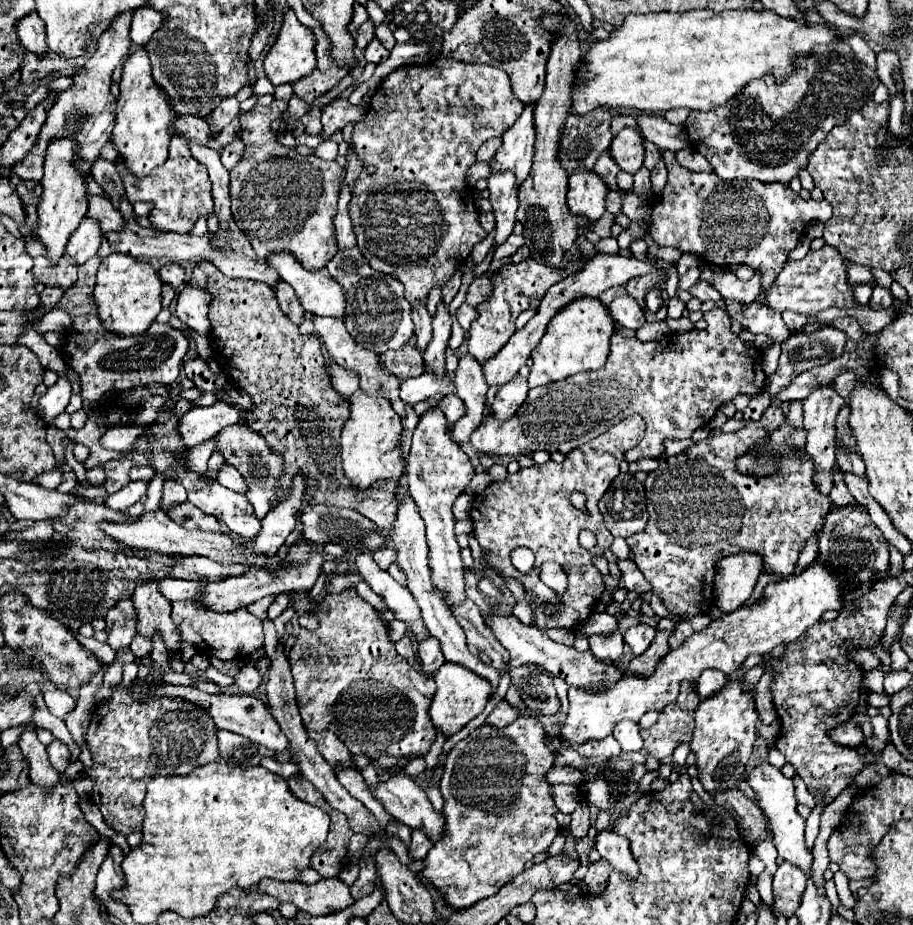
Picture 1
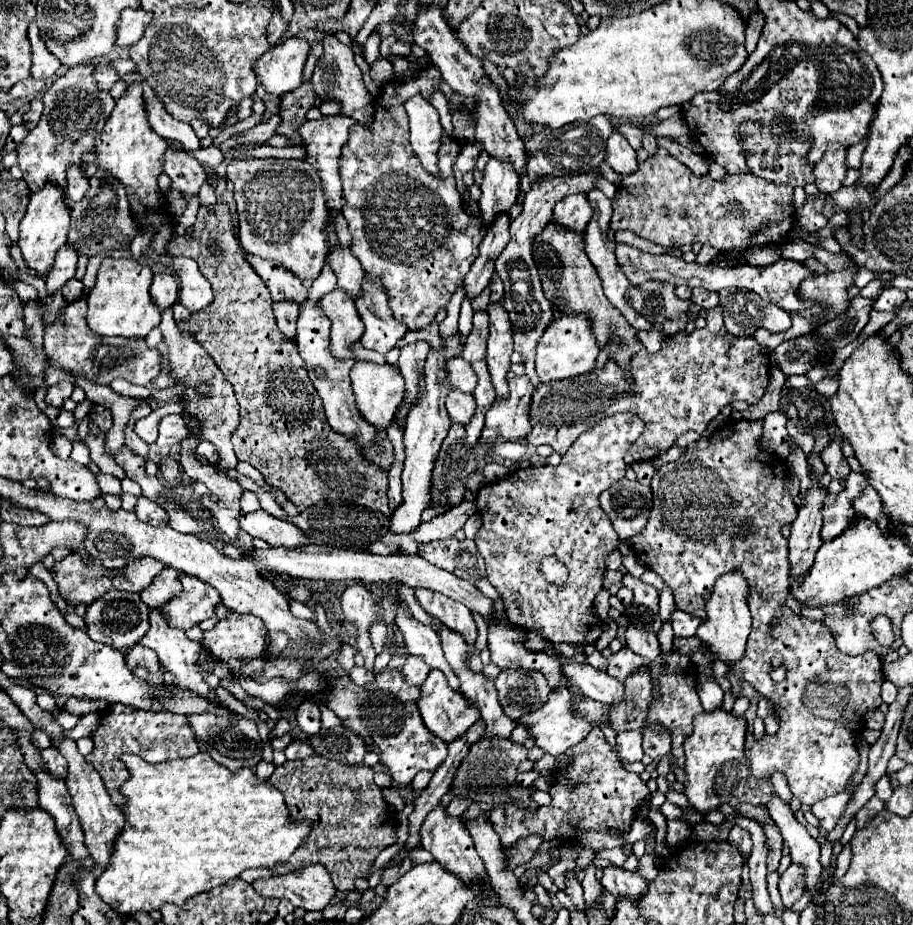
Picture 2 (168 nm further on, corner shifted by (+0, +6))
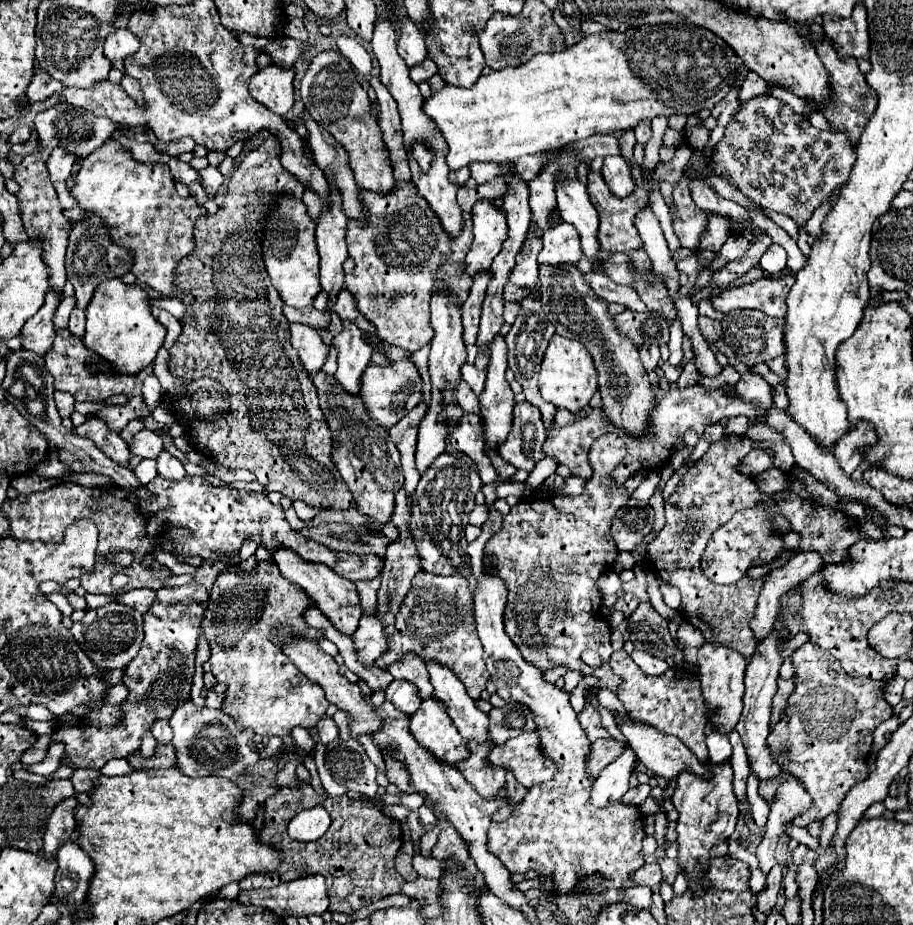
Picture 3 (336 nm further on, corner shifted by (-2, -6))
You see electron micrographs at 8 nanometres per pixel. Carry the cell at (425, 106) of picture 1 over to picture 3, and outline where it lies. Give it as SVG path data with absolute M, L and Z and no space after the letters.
M397 180L387 194L361 188L359 200L363 202L365 218L347 220L345 240L349 256L355 260L355 270L345 276L345 286L381 340L417 352L433 338L429 302L435 282L443 282L451 290L457 306L467 300L473 276L465 274L465 256L473 242L473 232L463 228L459 236L449 236L413 180Z

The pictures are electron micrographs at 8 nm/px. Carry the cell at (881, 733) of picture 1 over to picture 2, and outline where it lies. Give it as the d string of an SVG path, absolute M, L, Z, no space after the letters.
M851 792L837 794L837 796L831 796L831 798L823 798L821 802L815 802L811 806L813 816L819 820L819 826L825 832L835 828L835 824L839 820L839 814L845 810L845 804L849 802L849 798L851 798Z

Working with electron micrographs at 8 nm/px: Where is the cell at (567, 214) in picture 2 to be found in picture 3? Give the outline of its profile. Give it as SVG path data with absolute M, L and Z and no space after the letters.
M561 222L543 234L543 250L539 252L539 264L563 264L579 262L583 256L579 232L569 222Z

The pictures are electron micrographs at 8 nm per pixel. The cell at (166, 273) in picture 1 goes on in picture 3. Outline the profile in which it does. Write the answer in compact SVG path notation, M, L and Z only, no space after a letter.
M153 306L151 308L151 312L153 312L153 316L165 326L165 330L167 330L167 336L165 336L165 348L169 348L169 346L173 346L175 344L175 340L177 340L177 336L179 336L179 332L181 332L181 322L177 320L177 318L173 318L171 314L167 314L165 310L161 310L159 306Z

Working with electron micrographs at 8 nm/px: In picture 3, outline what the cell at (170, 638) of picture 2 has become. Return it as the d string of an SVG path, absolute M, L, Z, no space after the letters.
M183 700L177 710L173 712L169 720L173 728L173 746L177 752L179 770L187 776L221 776L235 780L239 778L247 768L255 766L261 756L257 750L253 750L253 736L255 732L251 728L241 730L235 720L225 714L223 710L215 708L197 708L193 700Z

